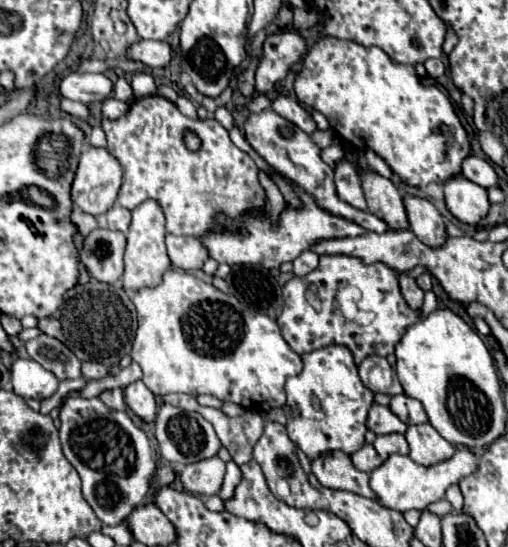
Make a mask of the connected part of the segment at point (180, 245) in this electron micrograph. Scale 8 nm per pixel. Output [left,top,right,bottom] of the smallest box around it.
[166,235,208,271]

